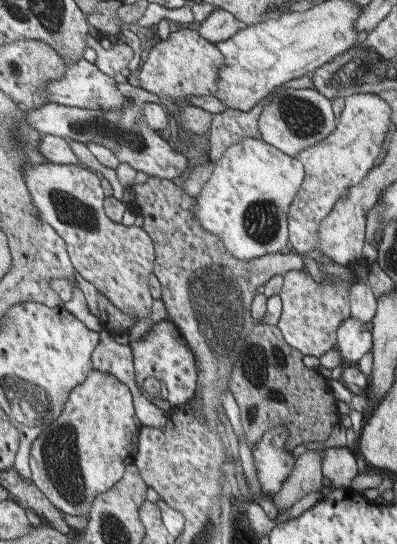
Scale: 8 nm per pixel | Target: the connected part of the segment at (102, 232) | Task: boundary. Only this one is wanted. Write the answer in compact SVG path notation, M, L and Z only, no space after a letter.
M44 162L40 165L24 165L28 189L32 192L32 201L40 209L41 219L64 239L67 252L70 254L72 265L82 278L88 280L94 287L104 294L118 309L128 315L135 315L135 319L145 319L153 313L153 301L148 287L148 279L154 272L155 249L150 235L142 228L114 223L104 213L104 191L96 173L88 171L83 165L62 165Z

